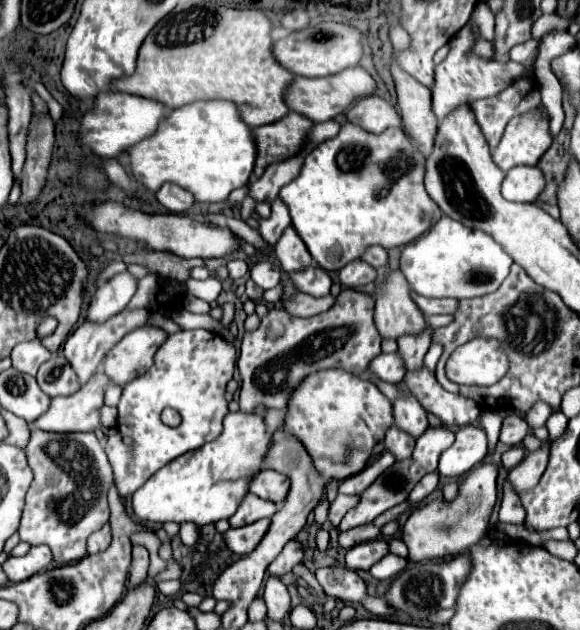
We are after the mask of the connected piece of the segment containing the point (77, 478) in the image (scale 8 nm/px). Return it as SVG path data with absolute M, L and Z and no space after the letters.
M32 429L26 447L34 481L26 495L20 521L20 539L30 545L48 545L56 565L86 557L86 539L108 523L108 489L114 485L112 467L94 433L48 433Z

